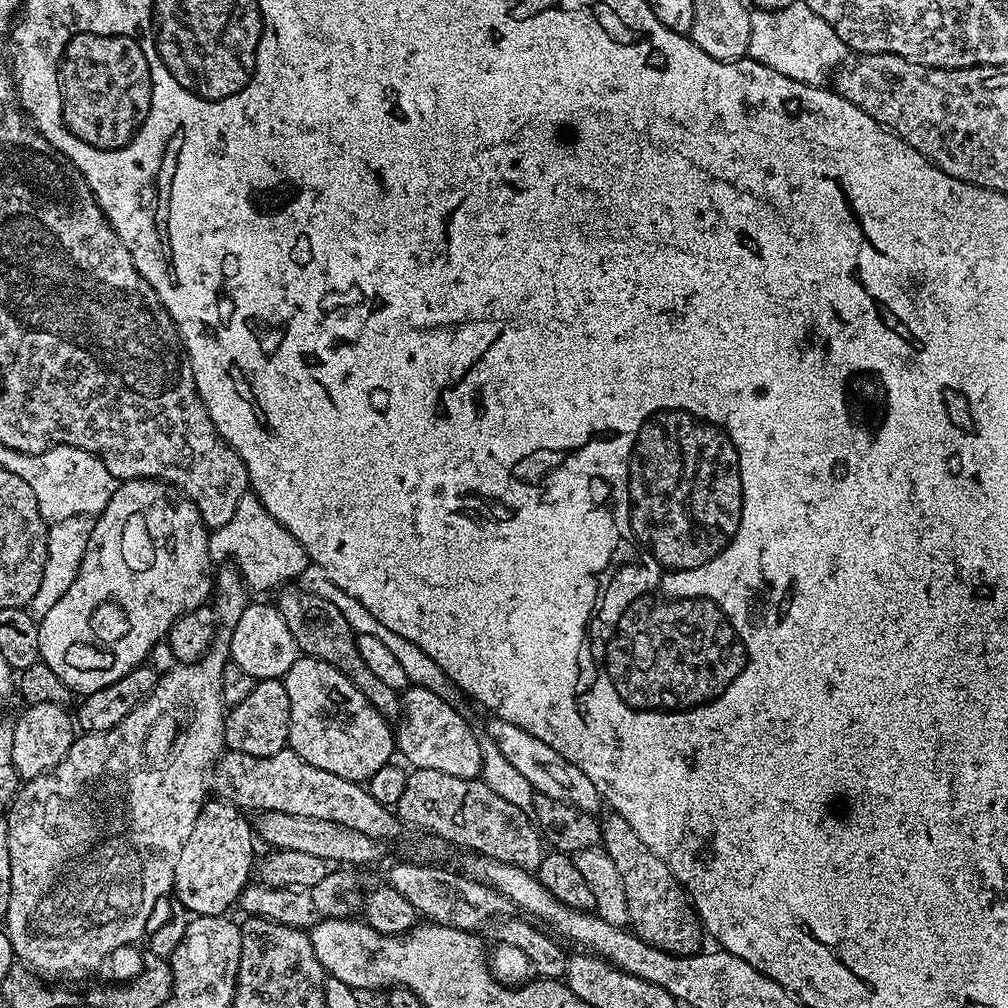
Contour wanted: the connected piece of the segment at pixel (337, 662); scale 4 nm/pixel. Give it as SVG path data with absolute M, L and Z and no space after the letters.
M299 586L285 587L280 594L274 604L280 609L282 618L286 618L286 626L290 626L290 634L294 634L297 649L305 656L313 656L316 660L334 666L334 670L342 673L355 688L362 690L362 694L376 707L378 714L382 714L389 722L395 721L402 712L401 693L390 689L377 675L370 674L369 667L358 654L357 633L352 631L350 622L346 622L342 610L338 610L334 602L312 596Z

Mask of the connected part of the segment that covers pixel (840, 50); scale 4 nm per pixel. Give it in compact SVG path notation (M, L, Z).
M797 6L786 10L774 10L753 15L751 59L786 74L798 82L824 82L833 75L834 66L840 66L849 59L850 50L834 34L826 18L816 16L807 6Z

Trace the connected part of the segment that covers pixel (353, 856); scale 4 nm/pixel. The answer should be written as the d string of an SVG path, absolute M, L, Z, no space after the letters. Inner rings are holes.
M261 812L255 817L254 832L269 845L272 850L299 850L302 854L314 854L314 858L322 858L329 862L341 860L341 865L372 864L380 856L381 841L370 838L366 834L358 834L358 830L350 830L338 822L322 822L322 818L302 818L298 814L282 814L281 812Z

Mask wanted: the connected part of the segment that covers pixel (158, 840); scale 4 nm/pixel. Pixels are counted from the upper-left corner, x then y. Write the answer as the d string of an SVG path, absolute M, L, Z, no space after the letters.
M224 566L214 576L214 607L219 627L208 652L202 659L192 664L177 663L168 673L157 679L154 690L140 703L137 708L130 710L114 730L105 732L90 732L77 735L70 746L66 758L54 766L46 774L33 780L23 781L6 813L8 833L10 834L10 874L12 875L12 893L10 906L6 917L6 931L13 944L13 954L25 968L36 973L45 982L76 982L91 972L96 972L104 964L107 956L112 956L123 944L132 944L135 940L143 941L149 929L148 919L154 910L154 902L158 898L169 895L173 891L174 870L178 866L178 854L182 854L182 846L190 838L190 830L194 830L194 822L198 814L204 809L206 797L210 792L210 777L216 761L225 751L224 747L224 717L226 705L222 694L222 670L230 663L228 647L234 626L238 626L238 618L242 618L242 610L246 610L250 603L250 592L244 579L235 567Z

